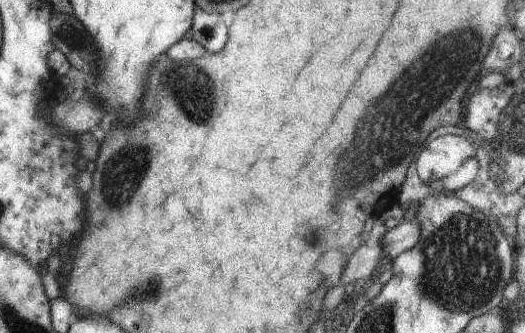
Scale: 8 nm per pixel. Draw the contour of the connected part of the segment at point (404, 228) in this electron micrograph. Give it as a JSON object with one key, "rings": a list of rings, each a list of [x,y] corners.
{"rings":[[[416,216],[411,218],[411,221],[400,222],[393,229],[389,229],[383,235],[382,257],[387,256],[389,260],[395,259],[397,255],[413,246],[419,237],[419,233],[419,221],[417,221]]]}

